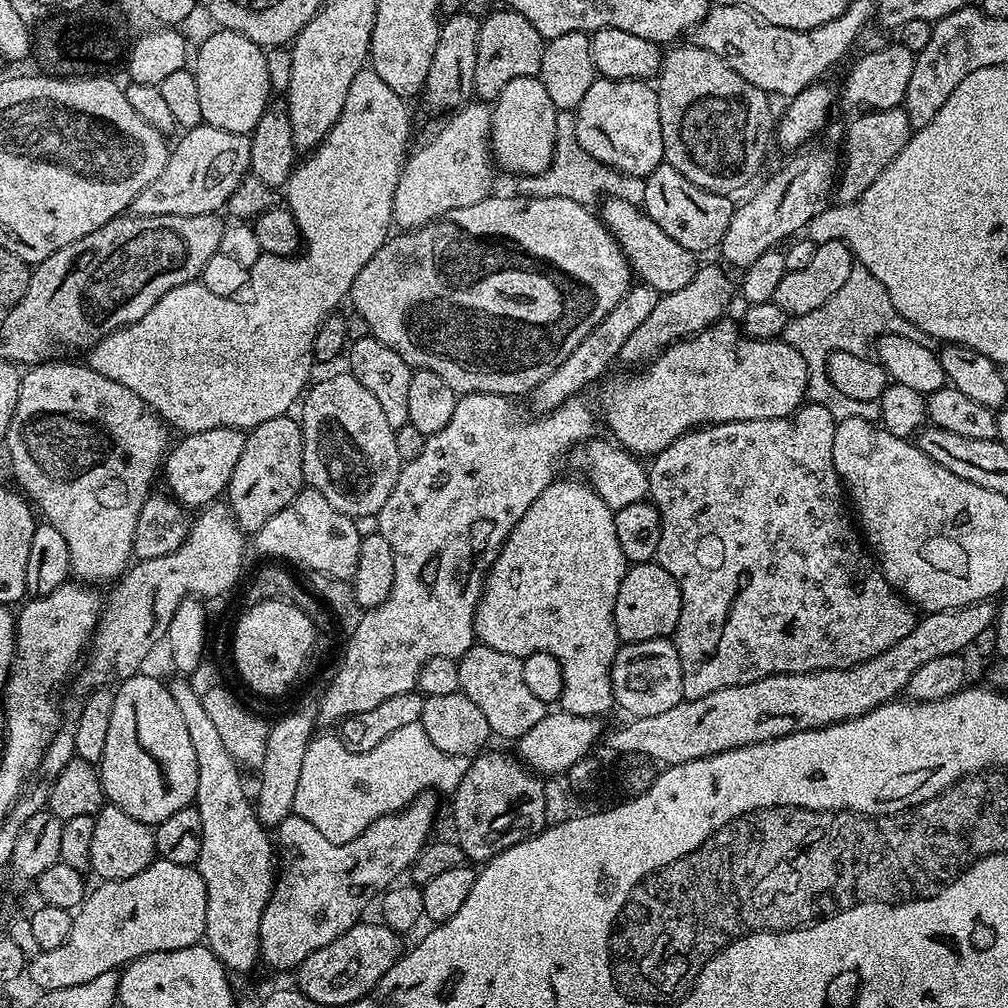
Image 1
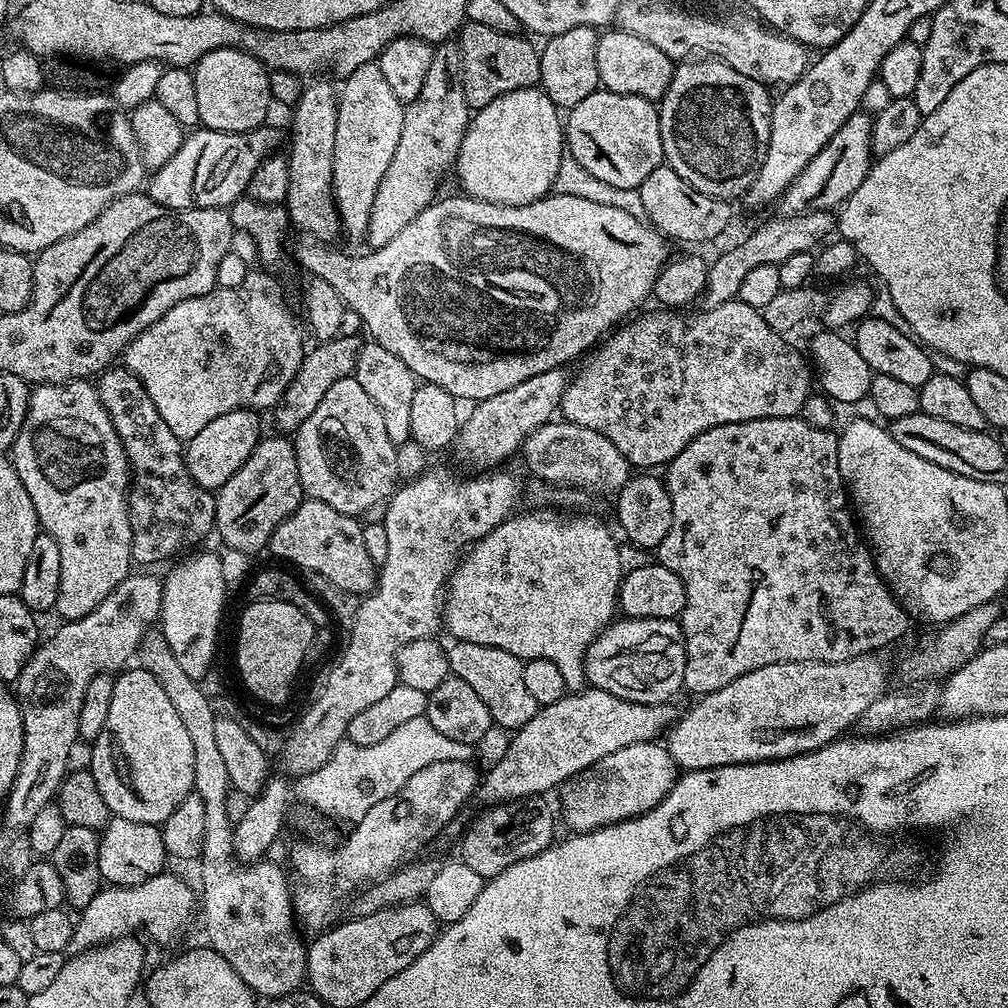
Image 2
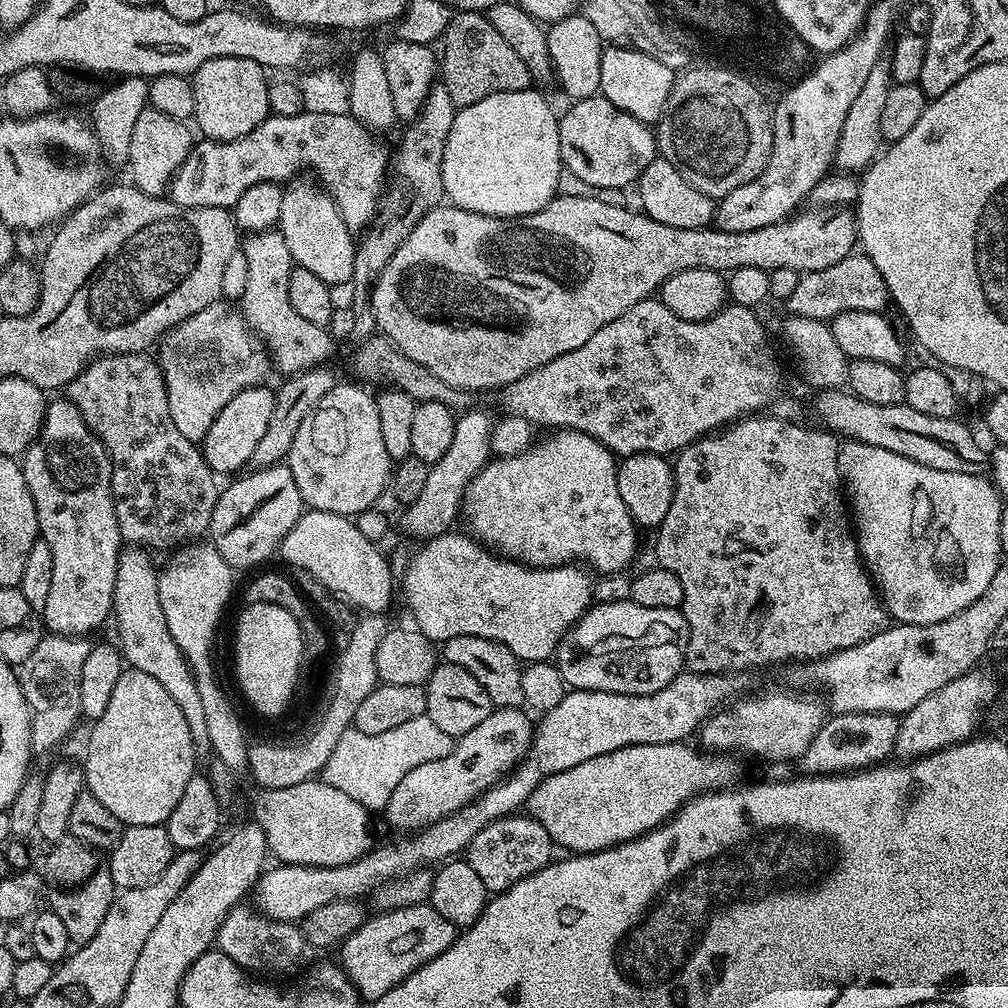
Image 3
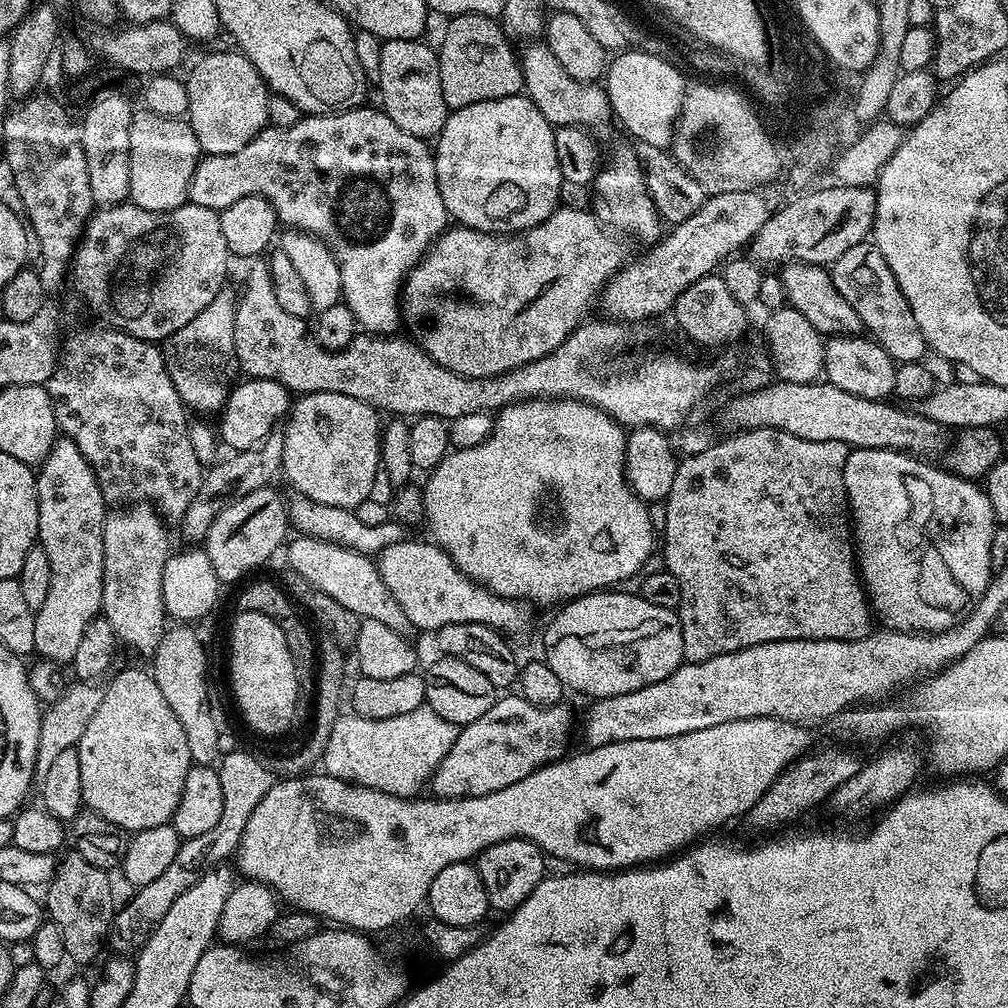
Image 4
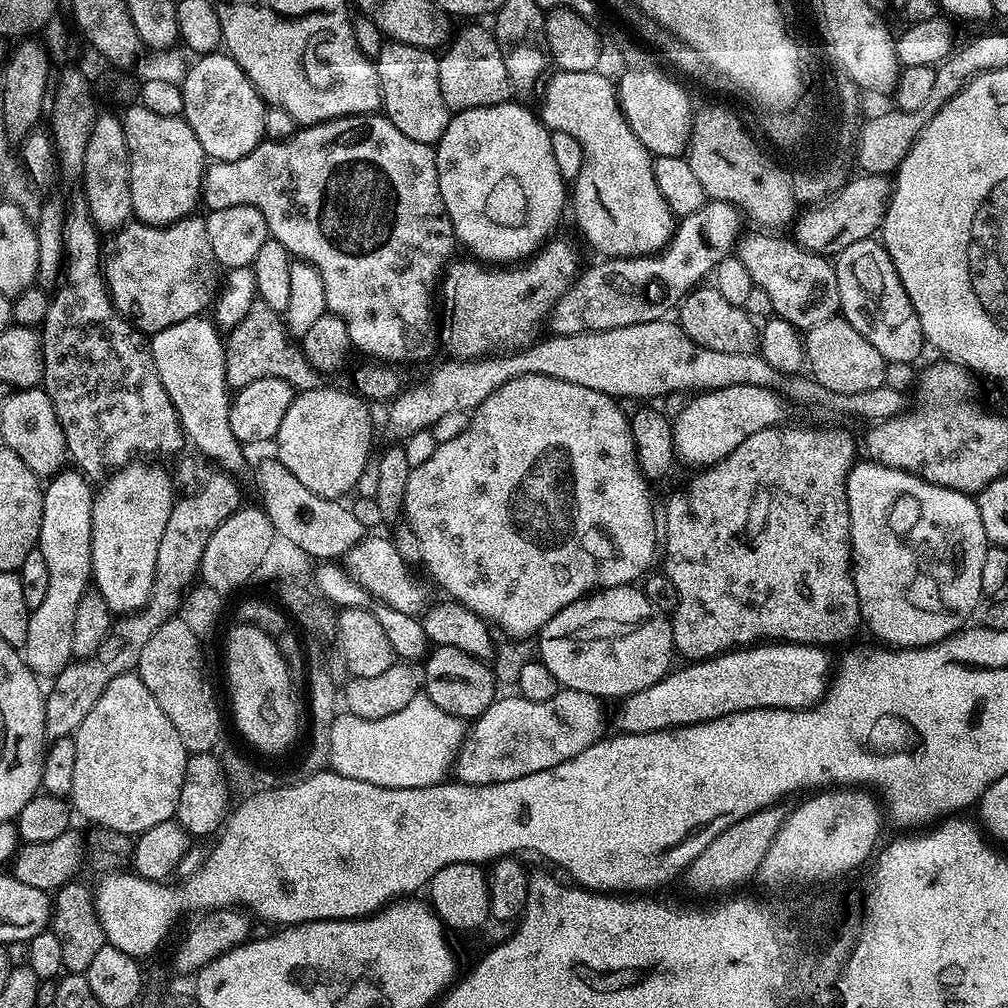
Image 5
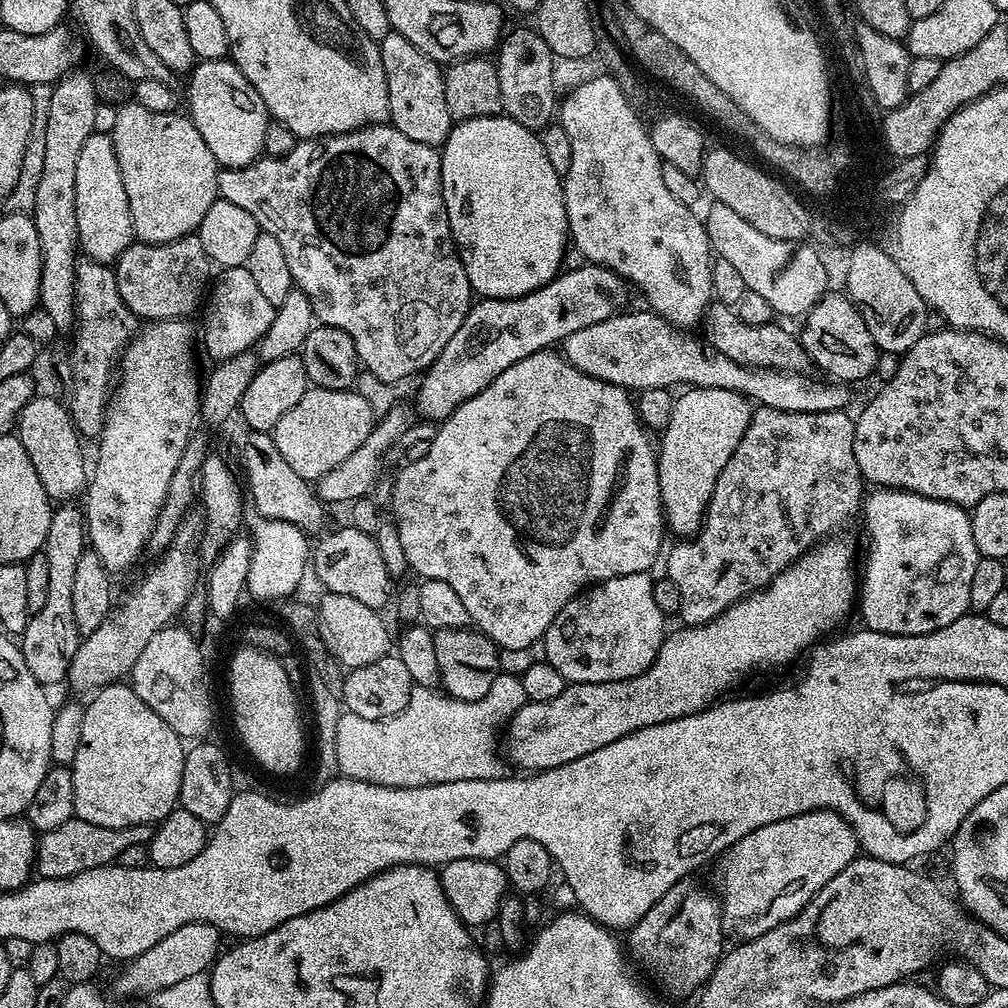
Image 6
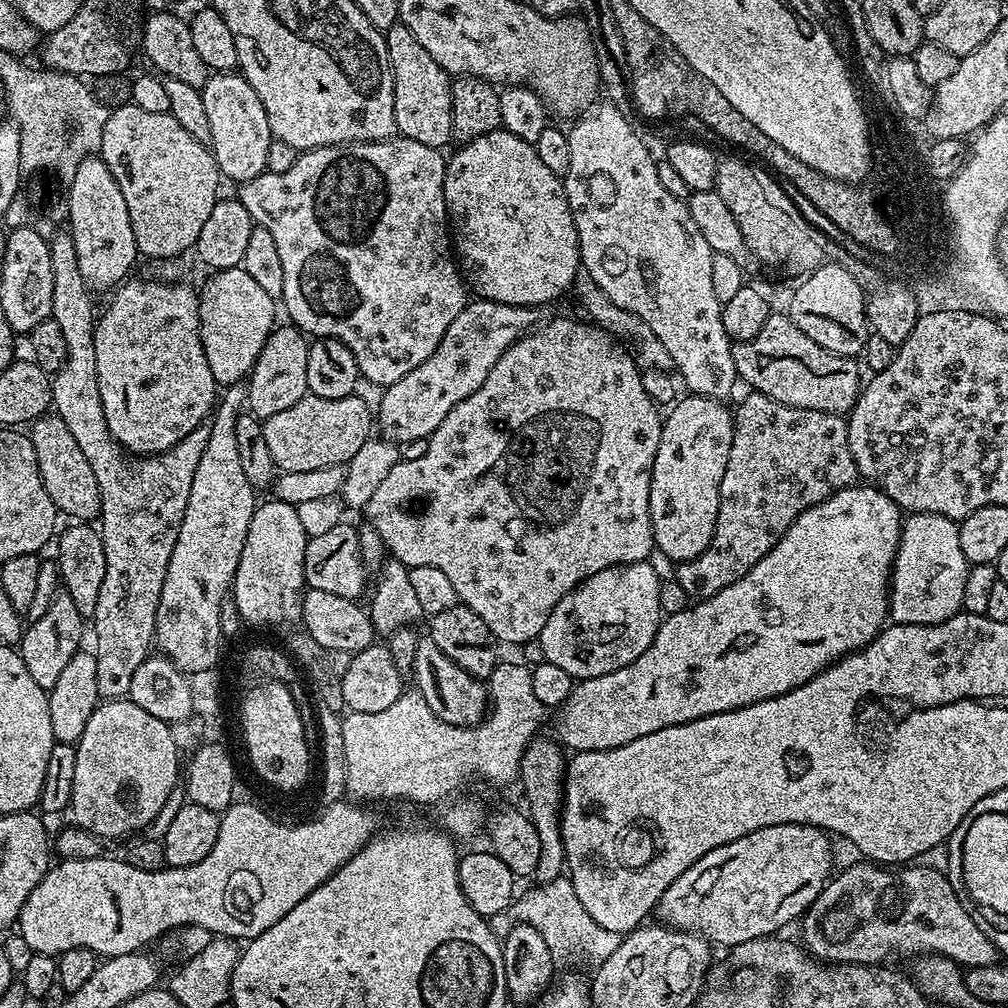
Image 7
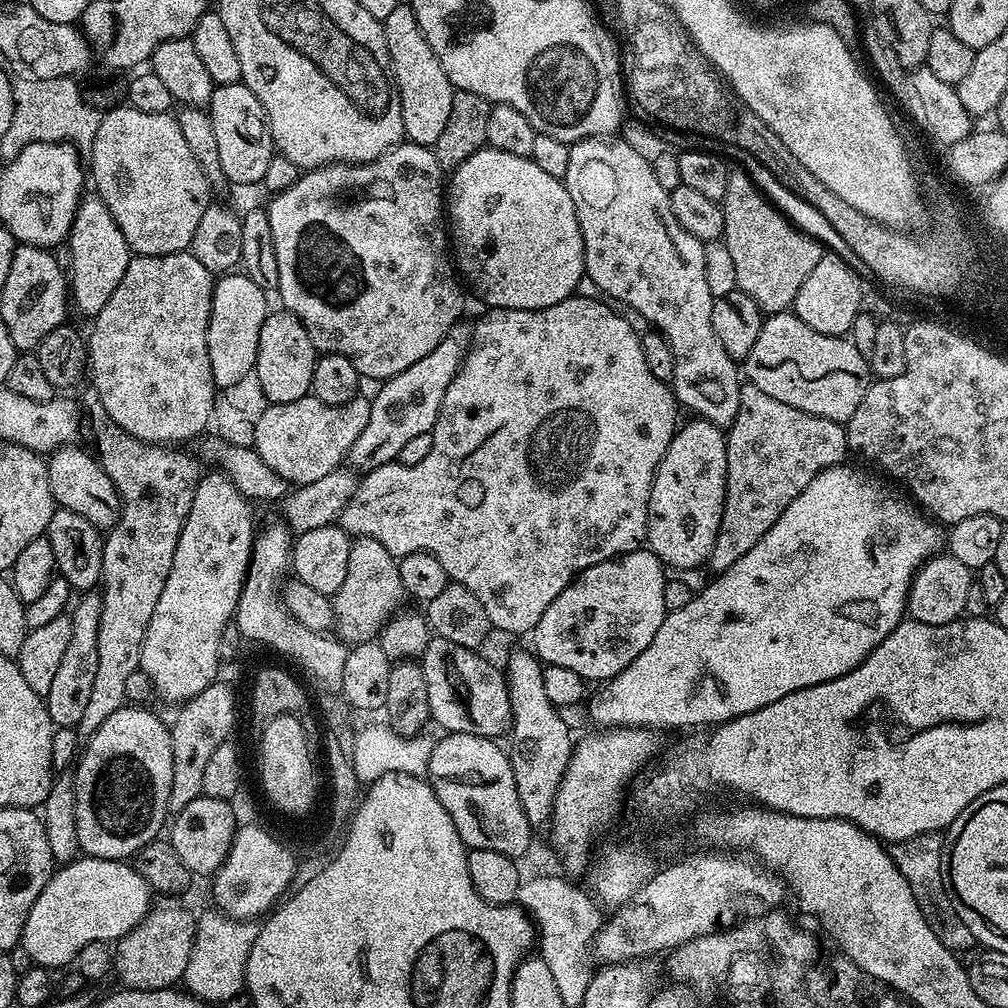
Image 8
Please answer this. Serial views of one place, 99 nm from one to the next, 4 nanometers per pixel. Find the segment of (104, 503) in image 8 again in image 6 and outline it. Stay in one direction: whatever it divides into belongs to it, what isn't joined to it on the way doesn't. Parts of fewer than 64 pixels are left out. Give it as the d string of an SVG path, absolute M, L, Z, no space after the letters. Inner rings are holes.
M43 394L33 396L26 406L22 406L15 435L20 437L22 446L26 446L26 454L30 454L30 462L34 462L34 470L38 470L38 478L42 478L48 497L56 502L68 502L76 498L72 496L79 497L86 488L84 452L80 449L82 440L68 417L67 407L57 397L56 400Z

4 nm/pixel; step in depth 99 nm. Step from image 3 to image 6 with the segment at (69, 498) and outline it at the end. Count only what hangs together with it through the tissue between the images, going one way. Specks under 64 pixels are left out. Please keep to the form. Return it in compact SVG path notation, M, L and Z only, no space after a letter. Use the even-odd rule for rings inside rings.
M72 502L61 503L50 518L50 530L46 534L46 542L42 549L46 554L50 574L46 602L42 610L32 613L26 630L18 640L20 653L24 655L26 666L30 666L30 674L34 674L36 681L45 686L65 683L68 667L82 639L74 622L72 594L74 569L78 566L78 558L86 551L86 521L83 511L74 505Z

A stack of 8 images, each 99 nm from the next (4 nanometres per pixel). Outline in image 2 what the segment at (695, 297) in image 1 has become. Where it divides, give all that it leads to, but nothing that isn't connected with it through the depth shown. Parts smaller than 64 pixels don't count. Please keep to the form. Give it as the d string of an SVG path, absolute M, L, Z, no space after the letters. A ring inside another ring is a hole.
M828 210L801 212L798 216L777 215L775 219L758 225L741 244L726 249L716 261L713 259L709 263L706 286L702 297L702 304L705 309L722 306L722 302L737 299L742 286L742 278L746 278L746 274L750 270L767 264L781 264L793 254L812 252L817 245L829 239L828 231L831 228L833 231L834 228L834 216Z

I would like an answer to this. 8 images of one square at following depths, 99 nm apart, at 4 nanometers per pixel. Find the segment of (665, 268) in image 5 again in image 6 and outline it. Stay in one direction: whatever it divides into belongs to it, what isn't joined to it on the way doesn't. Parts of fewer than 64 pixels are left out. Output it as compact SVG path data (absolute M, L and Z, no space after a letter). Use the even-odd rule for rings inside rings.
M600 264L581 265L569 272L561 271L546 286L516 300L477 299L454 338L446 342L442 354L419 377L415 411L420 411L425 421L443 422L462 402L486 390L502 370L510 370L514 362L551 349L570 334L578 334L578 330L586 330L586 326L594 326L594 322L602 322L629 307L629 285L617 272Z

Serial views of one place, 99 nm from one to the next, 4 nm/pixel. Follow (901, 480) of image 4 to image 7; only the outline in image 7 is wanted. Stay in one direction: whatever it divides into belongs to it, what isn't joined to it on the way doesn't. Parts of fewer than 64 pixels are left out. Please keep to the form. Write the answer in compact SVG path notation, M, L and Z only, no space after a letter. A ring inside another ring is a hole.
M929 512L911 513L903 521L888 590L891 623L941 624L963 609L962 590L970 565L958 542L959 529L957 521Z

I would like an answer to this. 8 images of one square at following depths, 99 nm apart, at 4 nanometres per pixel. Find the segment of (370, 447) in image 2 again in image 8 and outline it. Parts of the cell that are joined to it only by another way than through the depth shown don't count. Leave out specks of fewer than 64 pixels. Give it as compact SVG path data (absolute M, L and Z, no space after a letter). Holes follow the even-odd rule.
M311 394L298 398L298 402L268 404L265 412L255 417L254 447L256 453L262 458L262 462L266 462L266 466L270 466L270 470L274 470L274 474L288 481L289 485L299 486L318 482L318 478L326 478L326 474L330 474L347 461L350 446L354 446L358 434L366 430L371 405L371 399L364 394L356 396L342 406L330 406Z

